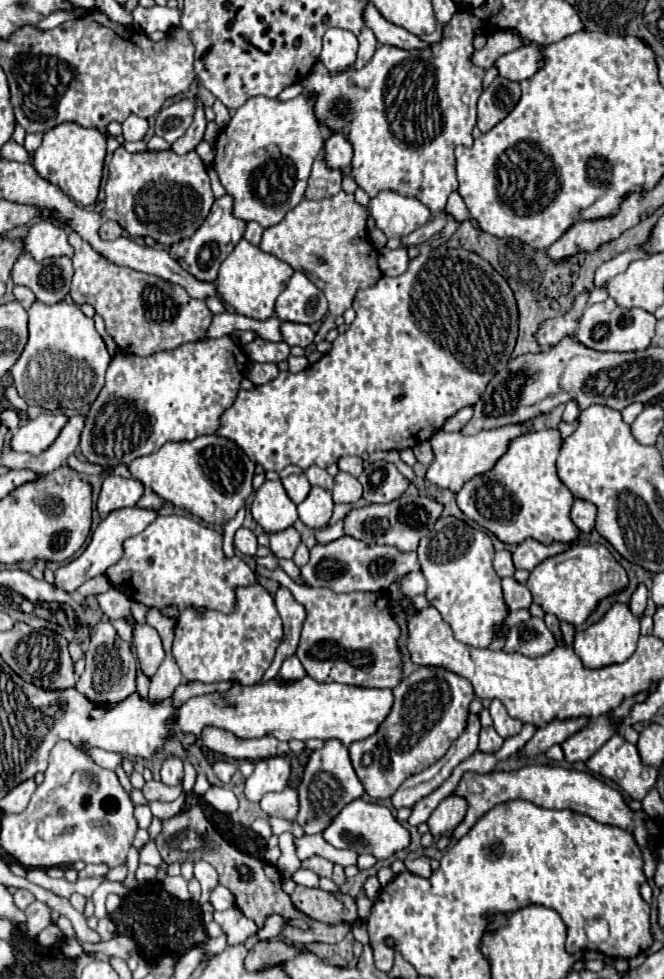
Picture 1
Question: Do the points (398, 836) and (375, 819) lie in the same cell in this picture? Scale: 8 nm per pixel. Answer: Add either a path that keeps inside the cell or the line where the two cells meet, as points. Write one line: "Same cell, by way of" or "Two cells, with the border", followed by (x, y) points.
Same cell, by way of (386, 830)

